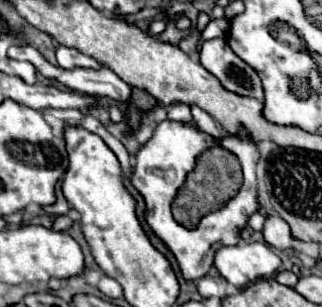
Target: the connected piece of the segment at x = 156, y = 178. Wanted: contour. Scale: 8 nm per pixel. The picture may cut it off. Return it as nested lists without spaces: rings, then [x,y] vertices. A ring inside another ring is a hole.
[[[170,119],[158,123],[152,137],[136,153],[132,185],[138,189],[138,193],[146,201],[146,223],[166,243],[166,247],[174,253],[184,279],[196,281],[196,279],[208,275],[210,267],[214,265],[216,251],[224,245],[236,245],[240,241],[240,231],[248,225],[248,217],[260,209],[258,183],[256,183],[258,161],[260,161],[260,151],[258,151],[258,145],[250,137],[226,135],[224,139],[216,141],[214,137],[200,131],[196,125],[182,125],[180,121],[170,121]],[[216,143],[240,157],[240,163],[244,169],[244,183],[242,183],[238,195],[222,211],[208,213],[206,217],[200,219],[196,229],[186,229],[186,227],[178,225],[172,217],[172,211],[170,211],[172,199],[176,197],[176,191],[186,181],[186,175],[194,169],[196,157],[210,145],[214,147]]]

